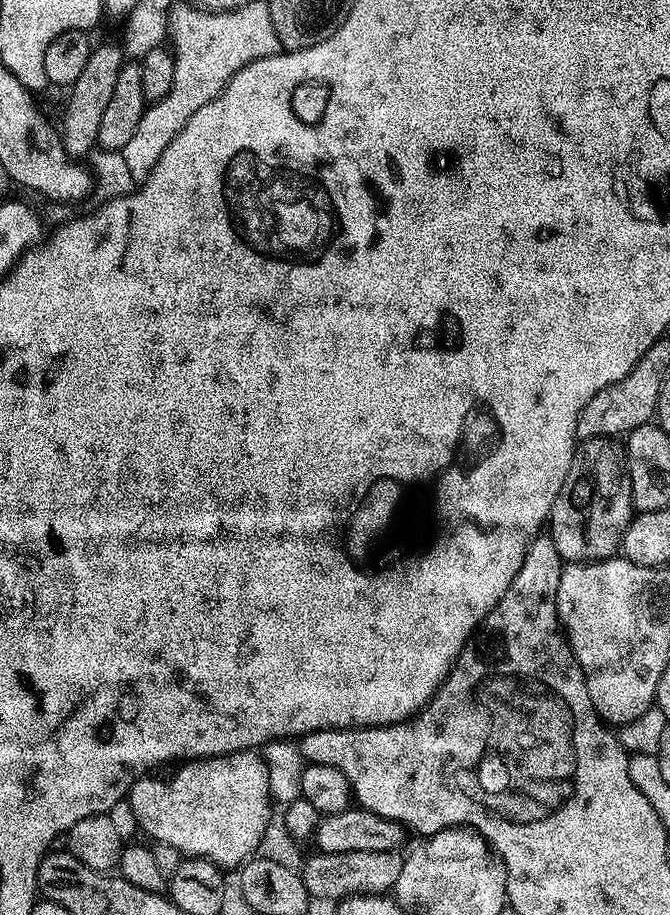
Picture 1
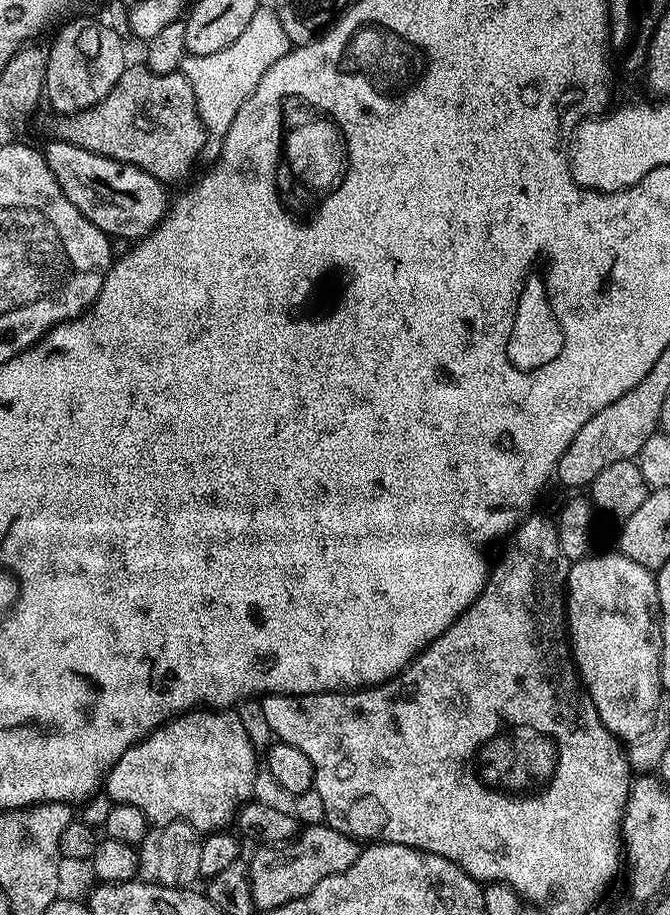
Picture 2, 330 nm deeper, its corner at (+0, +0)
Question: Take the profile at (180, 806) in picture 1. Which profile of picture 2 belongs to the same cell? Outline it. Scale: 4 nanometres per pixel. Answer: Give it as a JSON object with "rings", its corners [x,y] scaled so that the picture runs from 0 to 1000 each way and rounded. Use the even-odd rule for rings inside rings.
{"rings":[[[288,776],[249,787],[224,803],[194,815],[194,820],[170,833],[160,846],[158,869],[169,879],[206,881],[206,885],[218,890],[222,902],[243,903],[261,896],[276,896],[300,911],[315,911],[339,906],[339,901],[345,896],[348,899],[358,884],[378,873],[376,857],[385,843],[382,826],[384,819],[378,817],[373,807],[367,807],[357,777]]]}

